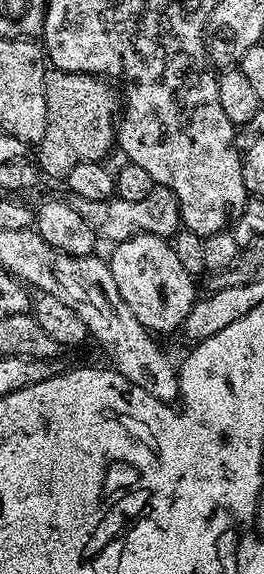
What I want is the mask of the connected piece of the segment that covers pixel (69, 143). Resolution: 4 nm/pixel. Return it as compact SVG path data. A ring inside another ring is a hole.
M52 68L45 79L45 135L39 141L37 152L39 159L37 165L42 176L59 177L65 179L77 163L86 161L103 161L106 153L116 148L117 145L117 118L121 113L121 93L115 89L110 80L104 79L93 73L70 73Z

